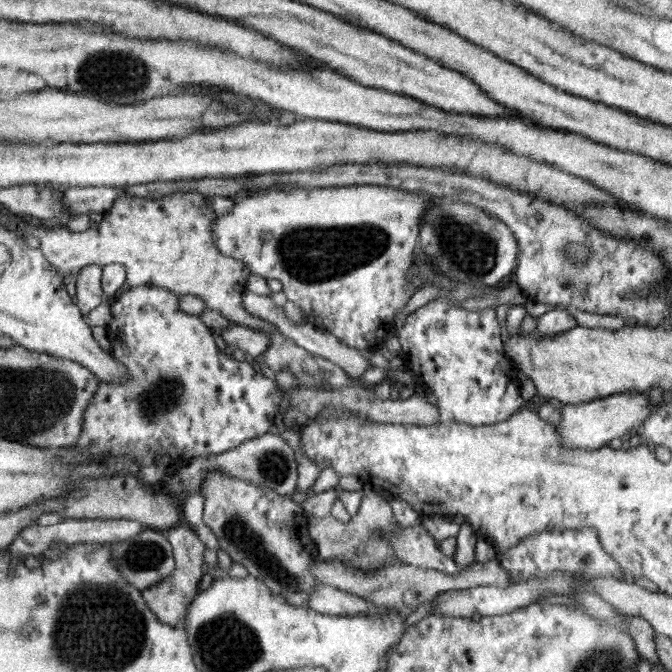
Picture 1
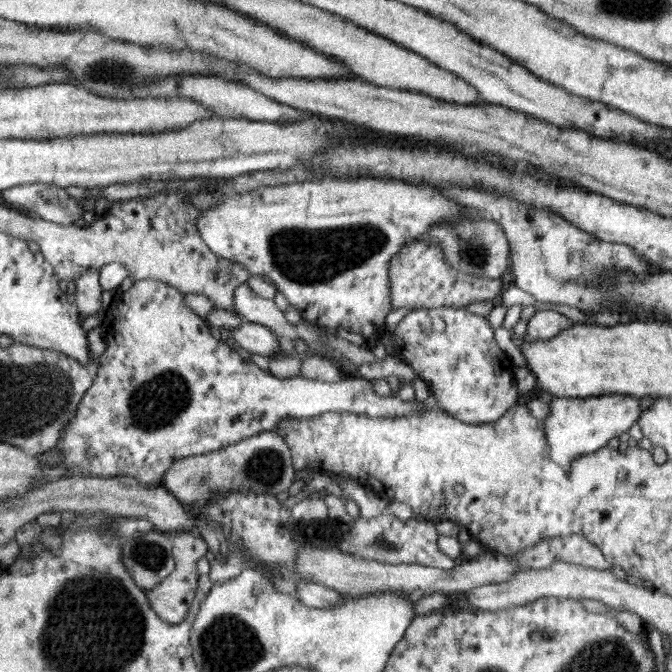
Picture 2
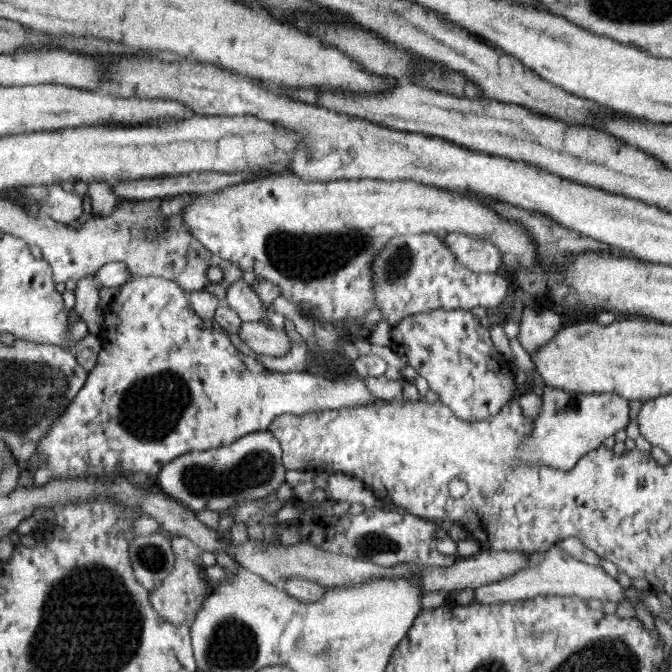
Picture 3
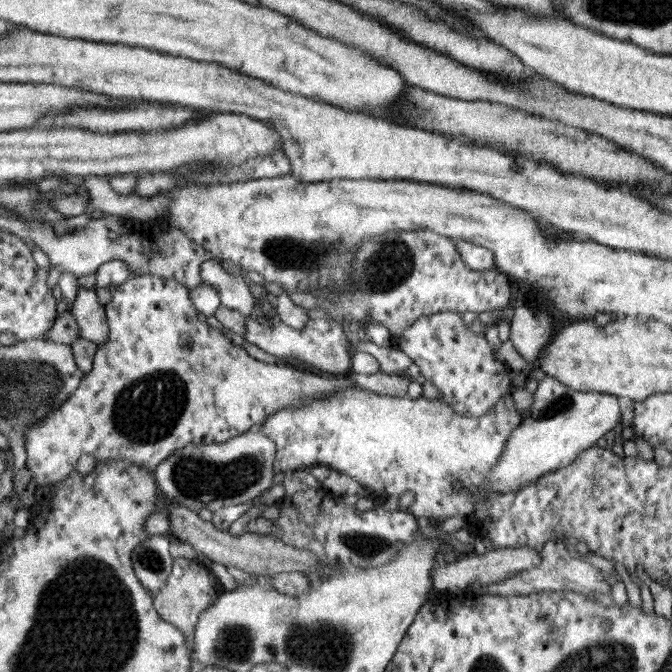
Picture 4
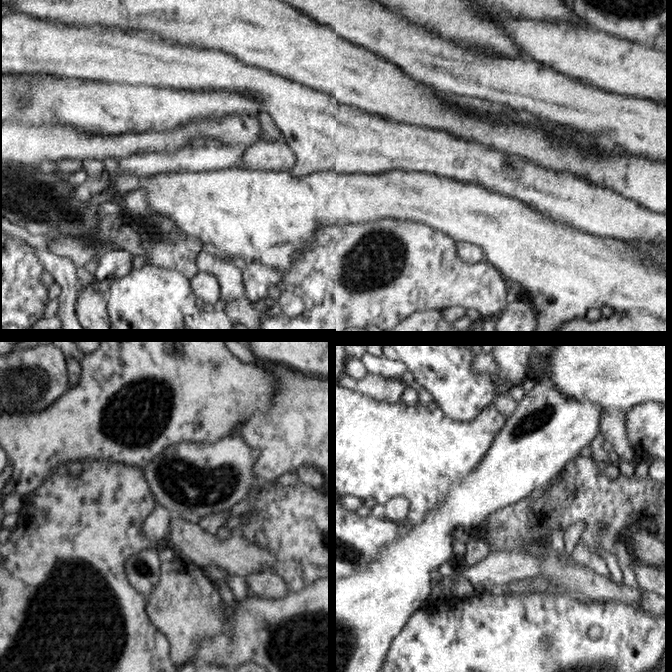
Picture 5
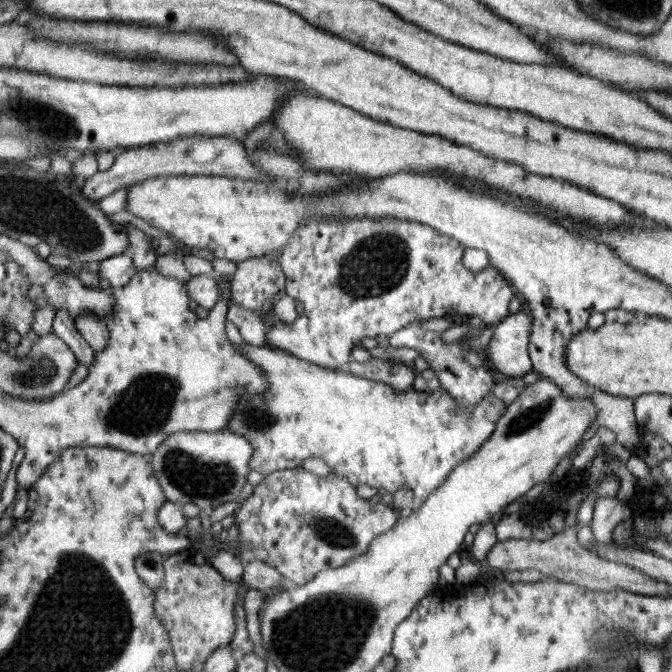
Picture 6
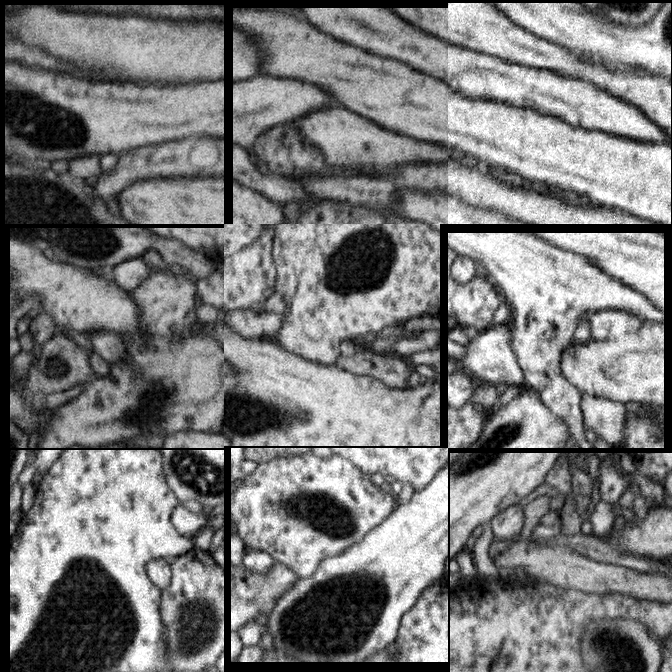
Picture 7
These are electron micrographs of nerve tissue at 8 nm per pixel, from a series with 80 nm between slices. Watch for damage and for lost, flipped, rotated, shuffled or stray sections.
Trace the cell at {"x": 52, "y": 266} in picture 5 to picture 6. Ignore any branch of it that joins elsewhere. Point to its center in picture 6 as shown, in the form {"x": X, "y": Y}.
{"x": 64, "y": 328}

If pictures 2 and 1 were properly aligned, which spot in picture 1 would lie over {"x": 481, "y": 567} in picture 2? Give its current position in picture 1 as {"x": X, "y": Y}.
{"x": 481, "y": 567}

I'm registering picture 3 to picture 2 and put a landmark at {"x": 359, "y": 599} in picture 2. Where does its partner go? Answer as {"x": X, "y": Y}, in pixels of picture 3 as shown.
{"x": 359, "y": 599}

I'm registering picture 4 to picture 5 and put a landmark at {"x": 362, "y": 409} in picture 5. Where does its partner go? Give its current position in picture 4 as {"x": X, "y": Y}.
{"x": 370, "y": 400}

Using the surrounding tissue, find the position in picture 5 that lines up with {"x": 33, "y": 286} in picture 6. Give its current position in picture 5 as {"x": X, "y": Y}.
{"x": 35, "y": 278}

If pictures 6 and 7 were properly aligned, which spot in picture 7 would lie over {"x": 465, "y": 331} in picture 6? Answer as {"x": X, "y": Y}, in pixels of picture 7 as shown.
{"x": 457, "y": 340}

